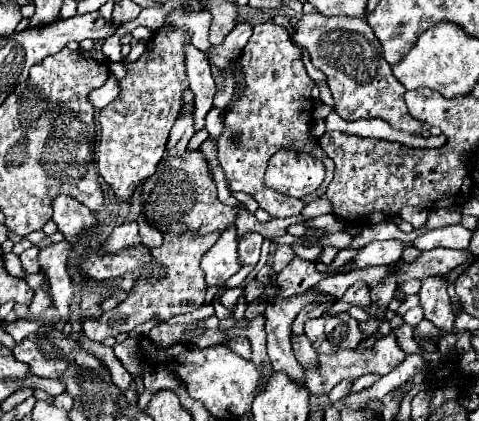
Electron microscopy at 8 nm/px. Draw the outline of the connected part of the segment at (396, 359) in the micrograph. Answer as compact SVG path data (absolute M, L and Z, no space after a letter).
M386 335L382 339L376 341L376 347L378 351L372 353L372 351L366 351L366 353L356 353L356 351L338 351L334 355L320 355L320 365L316 371L306 371L306 387L310 389L312 395L320 397L320 395L328 395L330 389L340 383L342 379L354 381L360 376L372 373L380 373L380 375L386 375L390 373L398 363L404 361L406 353L398 347L396 343L396 337L394 335Z

